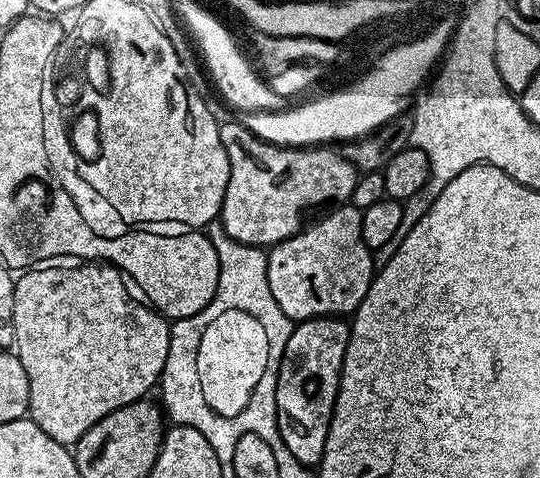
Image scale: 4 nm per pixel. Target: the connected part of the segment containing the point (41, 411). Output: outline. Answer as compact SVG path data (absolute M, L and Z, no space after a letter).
M76 262L73 268L52 268L56 266L33 266L27 270L21 271L15 277L14 286L14 334L16 342L14 352L19 356L22 364L26 368L26 374L30 380L30 402L28 411L30 419L54 442L65 446L75 446L82 434L90 430L106 414L118 410L122 406L132 404L136 400L143 400L149 395L148 391L155 389L160 383L160 376L166 366L166 358L170 350L170 334L172 333L169 321L156 311L155 307L149 306L143 299L137 298L132 301L132 296L128 293L129 281L125 273L121 272L115 264L107 262Z

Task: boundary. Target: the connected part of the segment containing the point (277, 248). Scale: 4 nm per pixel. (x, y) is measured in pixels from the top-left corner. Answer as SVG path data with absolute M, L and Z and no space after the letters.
M336 206L327 214L321 215L320 221L309 223L300 229L298 234L286 238L281 244L272 245L268 252L268 277L270 278L270 294L274 294L274 302L282 306L282 310L293 322L312 320L316 316L347 317L355 313L357 306L366 298L372 285L374 275L374 252L366 246L362 238L361 209L351 206Z

